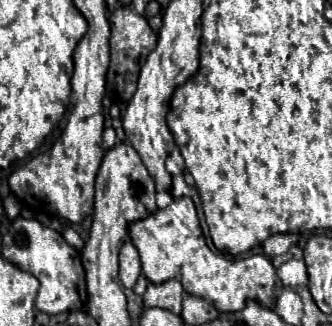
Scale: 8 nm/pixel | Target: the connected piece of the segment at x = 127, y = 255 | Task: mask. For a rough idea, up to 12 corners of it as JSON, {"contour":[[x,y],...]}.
{"contour":[[130,239],[120,249],[120,281],[134,287],[142,273],[140,255]]}

